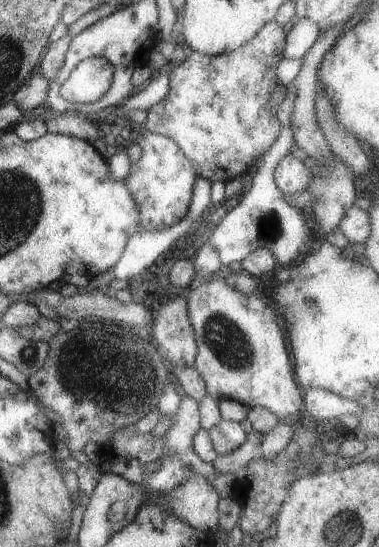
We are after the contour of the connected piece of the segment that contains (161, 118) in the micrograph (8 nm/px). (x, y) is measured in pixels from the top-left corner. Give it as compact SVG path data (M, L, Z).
M272 19L236 50L214 56L188 52L180 64L168 67L169 93L160 102L148 107L140 127L173 140L200 178L226 183L241 176L248 171L253 161L260 159L271 147L280 132L275 112L271 112L267 102L273 88L284 83L275 75L275 66L282 59L284 41L284 30Z

